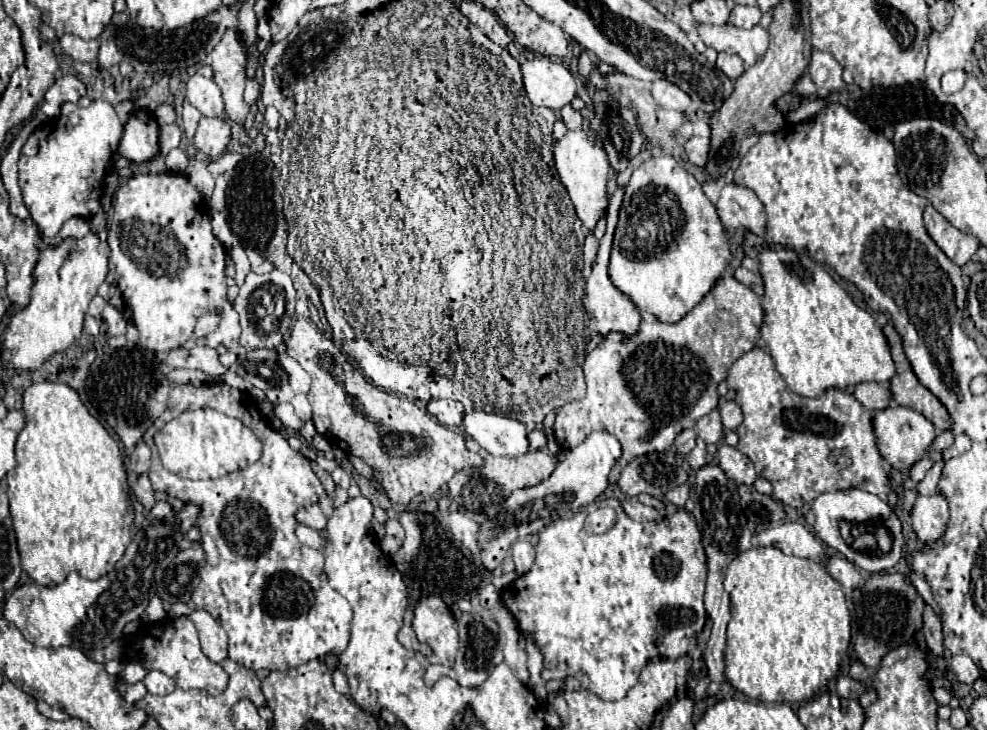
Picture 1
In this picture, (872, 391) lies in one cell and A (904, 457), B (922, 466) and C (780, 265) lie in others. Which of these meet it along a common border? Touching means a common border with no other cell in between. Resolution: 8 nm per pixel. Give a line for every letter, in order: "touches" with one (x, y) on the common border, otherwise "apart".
A: touches (884, 409)
B: apart
C: touches (870, 381)

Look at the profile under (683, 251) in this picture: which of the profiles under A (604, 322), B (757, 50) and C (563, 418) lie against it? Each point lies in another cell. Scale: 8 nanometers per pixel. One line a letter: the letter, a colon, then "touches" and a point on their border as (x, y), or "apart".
A: touches (609, 259)
B: apart
C: touches (689, 310)

